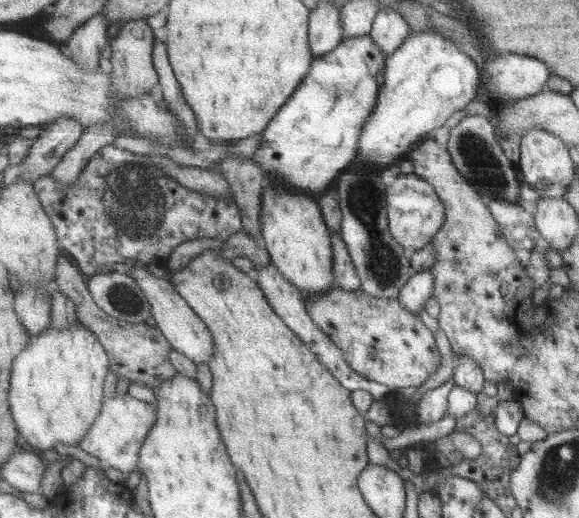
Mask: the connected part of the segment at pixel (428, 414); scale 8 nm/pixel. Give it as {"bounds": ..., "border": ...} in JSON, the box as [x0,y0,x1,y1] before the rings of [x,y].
{"bounds":[418,378,454,423],"border":[[[450,378],[440,387],[430,389],[418,397],[418,423],[436,423],[446,416],[449,408],[449,394],[454,386],[454,378]]]}

